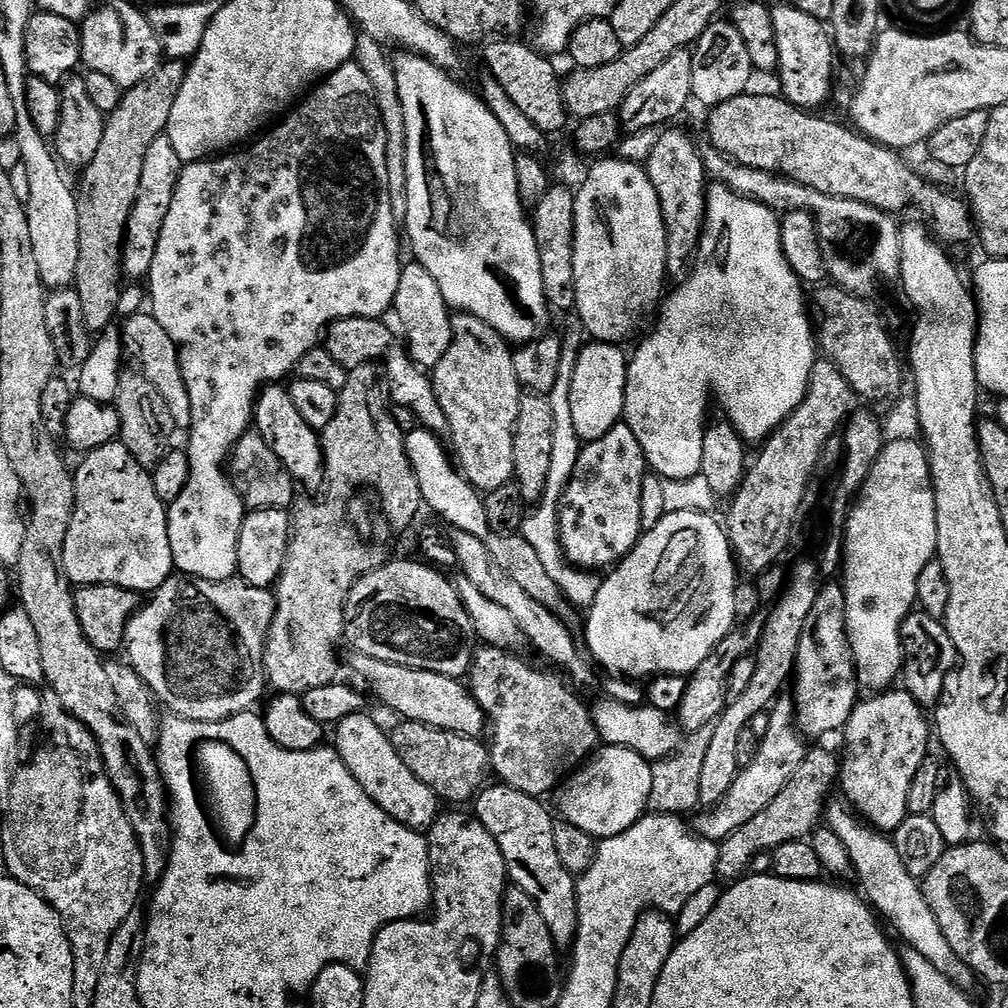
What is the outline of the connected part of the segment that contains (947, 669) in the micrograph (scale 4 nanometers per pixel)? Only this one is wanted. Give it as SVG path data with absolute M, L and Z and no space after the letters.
M914 610L904 619L900 641L904 647L903 687L917 700L921 708L935 709L945 699L944 687L948 684L948 675L951 672L953 675L958 668L956 647L944 628L943 619Z

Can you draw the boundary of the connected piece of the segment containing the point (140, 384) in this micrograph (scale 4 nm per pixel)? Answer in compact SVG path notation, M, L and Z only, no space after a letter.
M121 371L114 405L120 419L118 440L126 446L126 450L130 450L130 454L134 454L143 468L151 470L158 462L162 462L162 458L166 458L173 447L172 435L177 435L178 429L170 414L170 406L166 406L166 398L162 398L158 386L154 386L154 382L150 382L150 378L139 371L128 371Z

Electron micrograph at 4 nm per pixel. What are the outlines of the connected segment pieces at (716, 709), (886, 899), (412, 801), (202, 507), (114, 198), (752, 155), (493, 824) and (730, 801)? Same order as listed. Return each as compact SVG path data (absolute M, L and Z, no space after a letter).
M755 618L747 621L739 630L733 630L726 638L722 638L722 642L718 642L718 646L714 646L714 650L710 650L706 662L702 662L702 666L698 666L696 671L691 673L688 689L678 709L678 724L685 733L689 734L701 729L724 713L724 706L729 701L730 670L734 670L734 662L738 662L738 658L755 653L756 643L764 632L764 626L763 619Z
M840 798L836 799L827 805L826 826L834 830L838 838L842 838L842 846L846 846L846 854L850 854L852 872L860 879L859 891L863 899L893 933L896 931L904 939L903 943L907 947L918 950L918 954L924 955L959 988L971 989L972 980L974 981L972 968L966 966L966 962L962 962L958 954L954 954L954 950L950 950L950 942L946 942L946 934L942 934L934 918L934 910L930 910L926 902L921 881L912 876L910 870L906 870L906 865L898 855L895 839L876 831L871 824L857 815L851 804Z
M367 711L350 714L350 718L342 718L342 722L335 725L336 753L342 758L346 770L354 774L358 786L362 786L362 790L366 790L366 794L370 794L370 798L374 798L374 802L382 806L386 814L390 814L390 818L402 822L402 826L407 828L431 828L442 812L440 797L434 794L434 790L430 790L430 786L414 778L410 766L406 766L406 762L398 758L398 750L394 750L391 735L387 731L383 732L376 725L375 718L368 715Z
M355 62L346 63L337 72L325 76L311 89L307 98L301 99L279 123L269 127L259 138L253 139L248 147L243 150L232 150L215 158L195 160L194 163L181 167L178 186L174 190L174 202L170 202L166 222L162 222L158 250L154 250L154 266L146 277L146 288L150 293L150 315L176 343L176 349L180 351L180 365L182 378L186 382L186 394L190 394L192 426L186 432L190 482L186 482L186 490L178 494L176 501L167 505L167 510L170 550L175 571L197 580L230 580L237 575L238 538L242 534L246 505L226 471L226 461L238 441L253 427L252 415L260 391L269 384L287 381L295 373L303 355L321 343L326 329L335 320L342 318L374 320L383 317L385 315L383 312L387 308L389 311L396 303L398 278L402 267L402 259L400 260L402 236L401 233L400 236L396 233L398 221L394 218L394 212L390 210L390 182L386 179L386 130L378 114L374 86L370 86L366 74L362 74L362 70Z
M168 58L150 78L142 78L138 86L127 89L122 102L118 102L118 110L107 113L102 143L98 146L98 154L94 154L94 162L79 173L80 188L78 186L76 192L79 253L74 287L82 302L84 325L89 333L99 334L111 328L117 319L124 235L128 233L130 214L142 182L142 162L146 162L154 138L167 133L170 110L174 110L174 98L178 98L178 90L182 90L187 73L183 59Z
M729 95L721 99L724 101L708 116L707 143L729 160L747 168L785 176L827 196L869 204L889 214L897 214L913 204L925 216L923 219L933 237L944 246L964 244L973 239L974 225L967 203L959 195L956 197L952 192L943 192L927 184L918 173L912 172L897 149L875 144L847 123L827 120L820 116L824 114L813 114L779 95L752 95Z
M496 782L491 786L485 786L480 792L480 795L476 797L474 801L474 815L477 820L482 822L482 826L486 826L486 830L490 830L490 834L498 842L498 846L502 850L502 858L506 862L508 867L509 881L515 887L526 890L526 894L530 894L530 898L534 898L534 902L538 902L538 910L542 910L542 918L546 918L546 926L550 926L550 934L556 939L557 945L568 946L572 941L576 939L576 931L578 930L578 902L576 901L576 881L577 877L573 873L567 872L562 866L562 858L558 858L558 850L554 850L554 816L551 816L546 809L543 808L541 801L535 796L530 794L522 794L522 790L514 790L509 788L507 784L503 782Z
M777 699L767 713L768 729L760 736L758 754L754 754L754 762L742 768L734 778L734 786L730 786L726 798L722 798L722 802L710 809L695 813L694 831L701 840L725 840L727 836L734 834L734 830L746 826L750 818L758 818L758 814L762 814L762 810L766 810L766 806L770 806L770 802L774 802L774 798L782 794L786 782L794 778L798 766L802 766L802 762L808 757L809 745L804 745L805 737L796 726L796 705L791 699L784 699Z

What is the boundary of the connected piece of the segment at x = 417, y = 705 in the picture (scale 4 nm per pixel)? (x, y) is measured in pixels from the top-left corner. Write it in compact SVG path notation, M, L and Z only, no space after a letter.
M353 655L352 668L368 683L367 691L377 696L388 708L393 708L404 720L413 720L438 730L453 732L459 736L483 737L486 732L486 717L482 706L464 688L455 676L443 676L430 670L418 670L410 666L398 666L382 662L378 658Z

